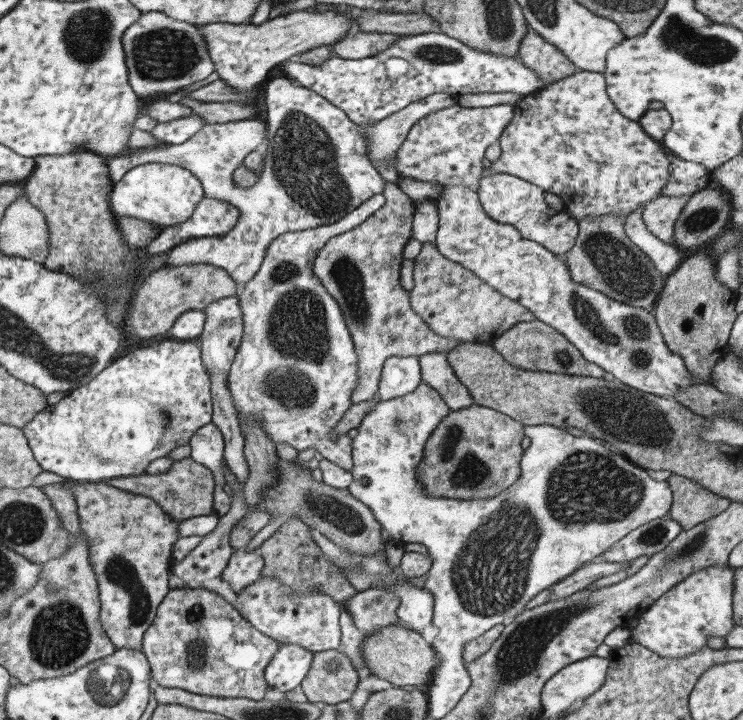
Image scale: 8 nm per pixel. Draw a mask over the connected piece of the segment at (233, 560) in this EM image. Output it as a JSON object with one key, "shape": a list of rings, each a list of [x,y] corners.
{"shape":[[[241,548],[235,551],[224,565],[220,577],[229,584],[234,594],[260,576],[264,562],[258,549],[245,551]]]}

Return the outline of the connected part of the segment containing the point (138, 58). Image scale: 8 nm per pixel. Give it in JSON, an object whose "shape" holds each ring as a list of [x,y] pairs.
{"shape":[[[155,11],[140,13],[122,34],[126,78],[131,90],[139,97],[171,94],[207,78],[214,71],[214,64],[201,37],[197,26],[187,21],[176,21]]]}

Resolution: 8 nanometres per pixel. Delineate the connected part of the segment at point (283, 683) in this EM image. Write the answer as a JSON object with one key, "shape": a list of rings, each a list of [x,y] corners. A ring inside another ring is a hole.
{"shape":[[[278,643],[278,649],[263,669],[265,682],[269,688],[286,693],[300,686],[311,666],[311,660],[312,652],[293,644]]]}

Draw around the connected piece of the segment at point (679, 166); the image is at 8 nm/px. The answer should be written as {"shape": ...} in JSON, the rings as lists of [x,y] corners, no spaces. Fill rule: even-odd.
{"shape":[[[668,151],[666,157],[670,159],[670,177],[660,192],[663,196],[690,196],[703,191],[712,178],[706,166],[683,160]]]}

